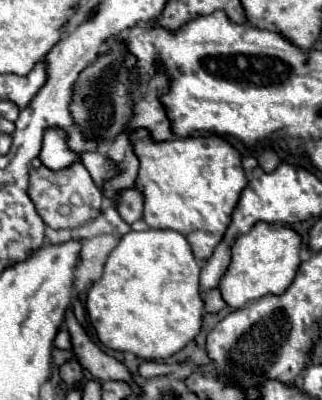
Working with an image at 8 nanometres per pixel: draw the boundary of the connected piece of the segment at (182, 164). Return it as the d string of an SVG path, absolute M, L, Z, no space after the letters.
M138 128L130 133L129 139L132 148L136 150L136 156L140 158L136 190L140 190L140 194L144 194L146 224L150 228L180 232L192 246L196 260L210 258L216 244L222 240L222 236L230 224L230 214L240 198L242 188L248 184L246 172L240 162L240 152L226 138L220 138L218 134L152 142L149 132L144 128Z

